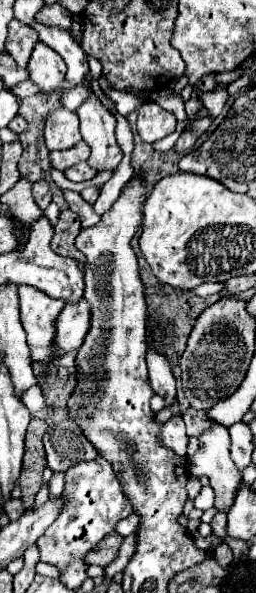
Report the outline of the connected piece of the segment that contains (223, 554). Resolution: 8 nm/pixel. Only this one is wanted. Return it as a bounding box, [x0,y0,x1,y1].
[216,543,234,569]

